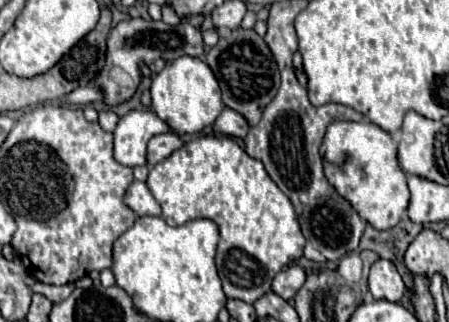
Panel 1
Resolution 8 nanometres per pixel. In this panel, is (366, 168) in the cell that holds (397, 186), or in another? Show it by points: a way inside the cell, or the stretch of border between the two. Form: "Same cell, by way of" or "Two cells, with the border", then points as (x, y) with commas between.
Same cell, by way of (383, 171)

